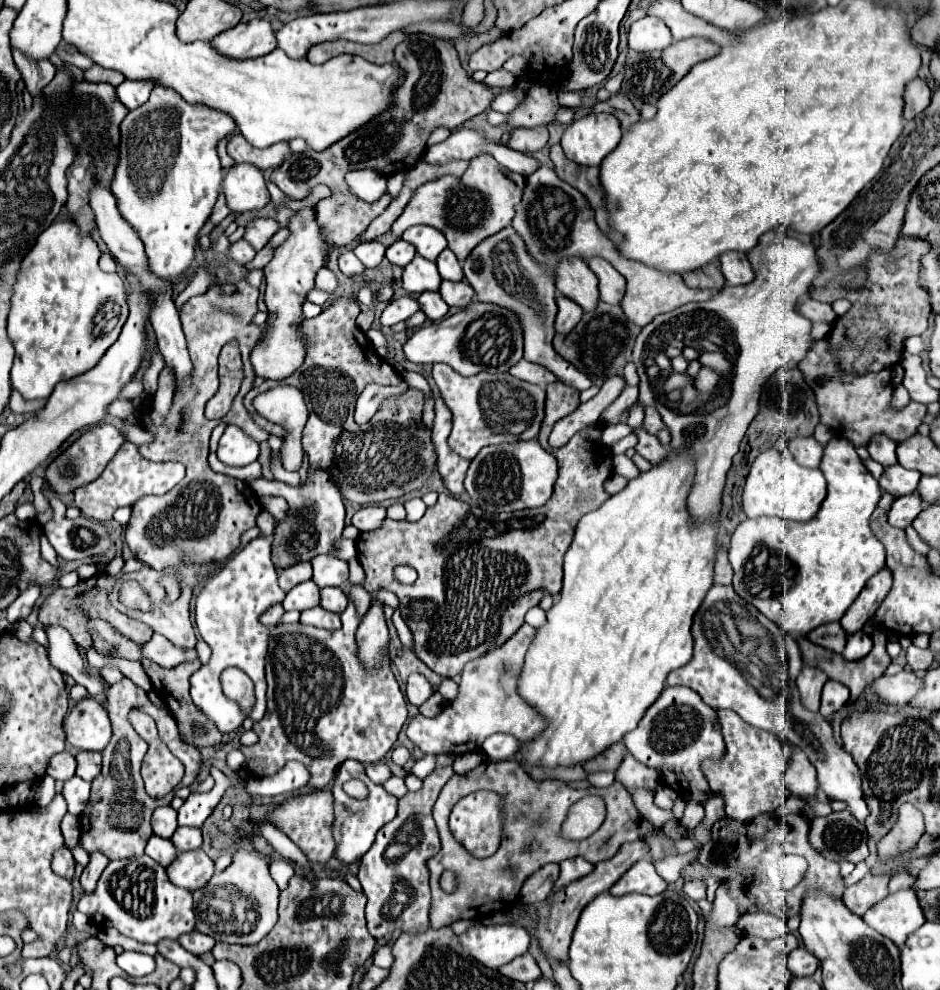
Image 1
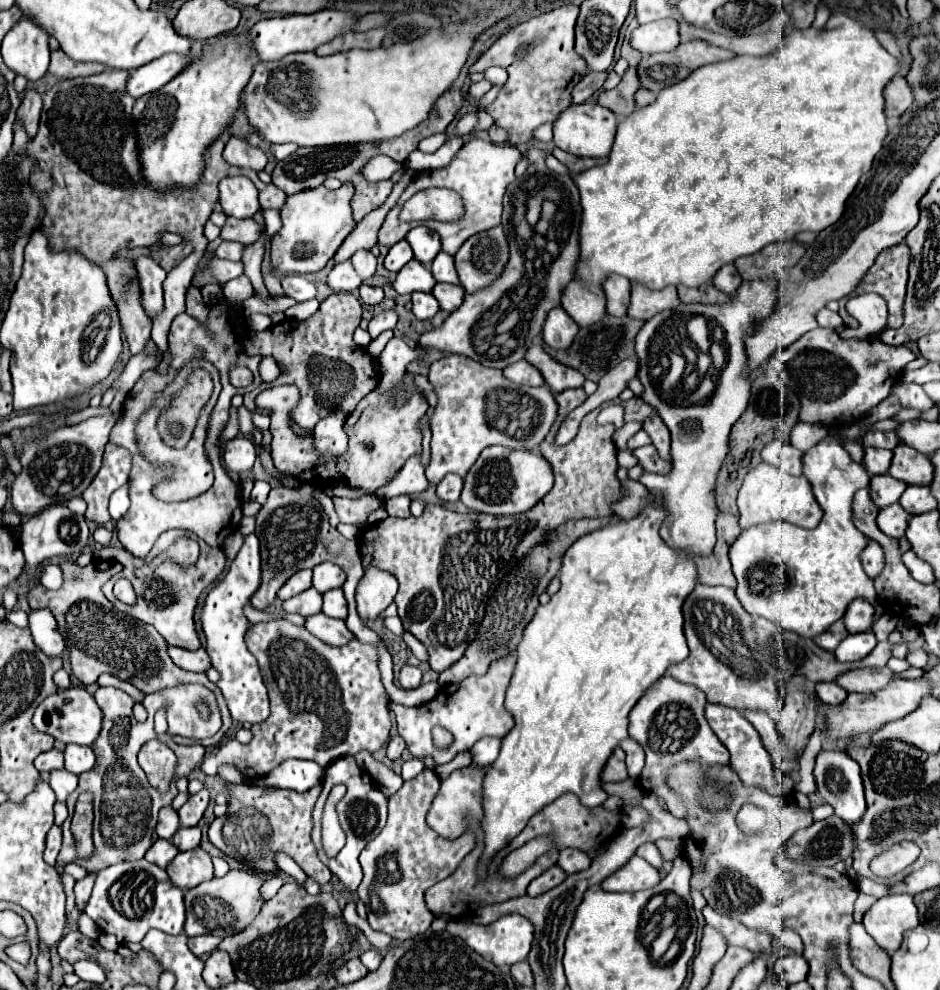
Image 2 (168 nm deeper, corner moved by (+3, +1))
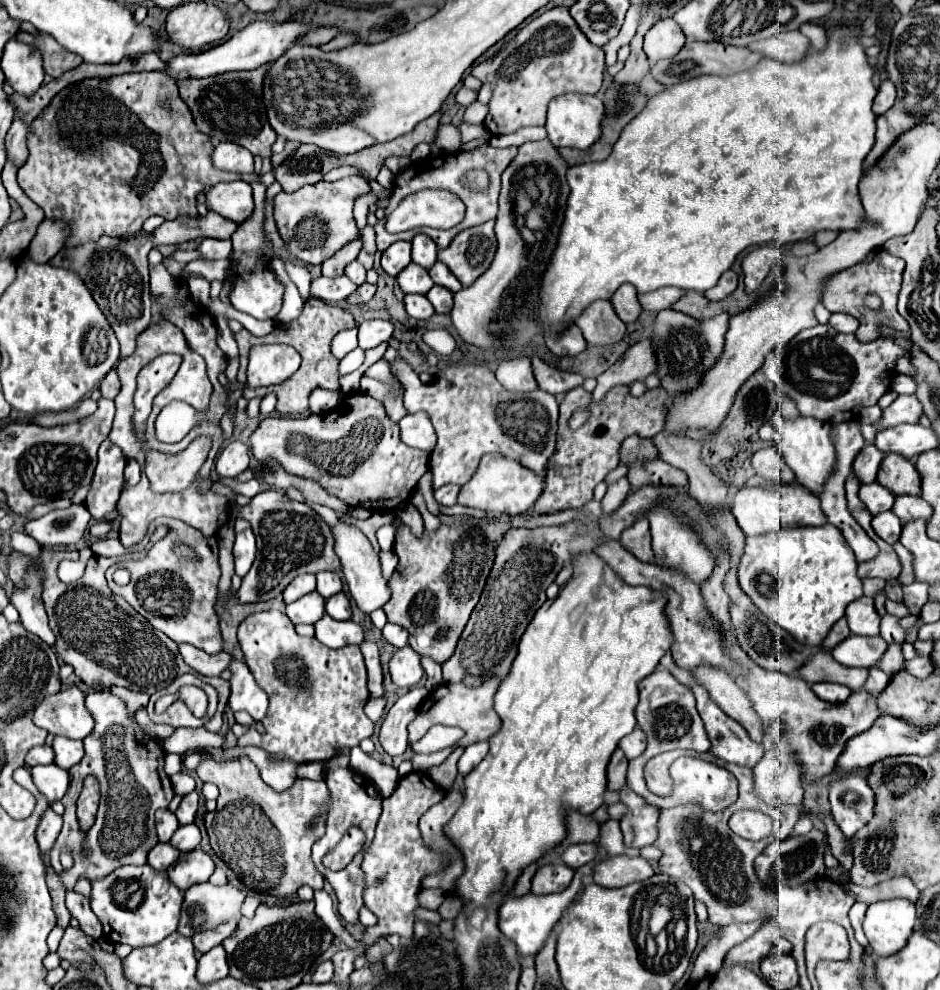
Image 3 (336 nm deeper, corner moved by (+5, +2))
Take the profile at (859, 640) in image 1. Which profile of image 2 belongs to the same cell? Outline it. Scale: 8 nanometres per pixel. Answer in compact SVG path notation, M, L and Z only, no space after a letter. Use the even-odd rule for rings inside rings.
M862 632L862 634L850 634L848 638L844 638L844 642L840 642L840 646L834 650L836 658L840 662L858 662L862 658L866 658L874 646L878 644L874 632Z

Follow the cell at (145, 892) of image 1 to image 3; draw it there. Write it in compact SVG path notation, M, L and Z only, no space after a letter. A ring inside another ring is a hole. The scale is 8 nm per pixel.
M150 865L118 867L110 875L92 881L90 907L110 943L126 943L130 947L154 945L178 929L184 893L168 879L166 873L150 869Z

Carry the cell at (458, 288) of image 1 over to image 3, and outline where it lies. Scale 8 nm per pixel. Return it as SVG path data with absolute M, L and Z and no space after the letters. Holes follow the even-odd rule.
M434 285L428 293L426 293L428 301L434 305L436 313L450 313L452 309L452 291L442 287L442 285Z

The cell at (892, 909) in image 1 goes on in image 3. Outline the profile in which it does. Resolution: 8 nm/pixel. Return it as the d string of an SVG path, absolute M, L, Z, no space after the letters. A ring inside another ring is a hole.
M888 899L872 903L866 911L864 933L876 957L888 957L900 951L914 927L916 909L912 901Z

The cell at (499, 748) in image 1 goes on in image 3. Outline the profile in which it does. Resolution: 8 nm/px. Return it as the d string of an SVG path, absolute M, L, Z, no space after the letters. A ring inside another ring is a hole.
M478 741L478 743L472 743L464 749L464 755L460 757L458 761L458 771L462 775L468 775L488 753L488 741Z

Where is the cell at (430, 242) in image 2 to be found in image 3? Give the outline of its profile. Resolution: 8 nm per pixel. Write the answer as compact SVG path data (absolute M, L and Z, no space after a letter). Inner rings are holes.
M416 235L412 239L412 261L416 265L428 269L428 265L436 261L436 253L438 253L438 247L434 245L434 241L430 241L430 237Z

